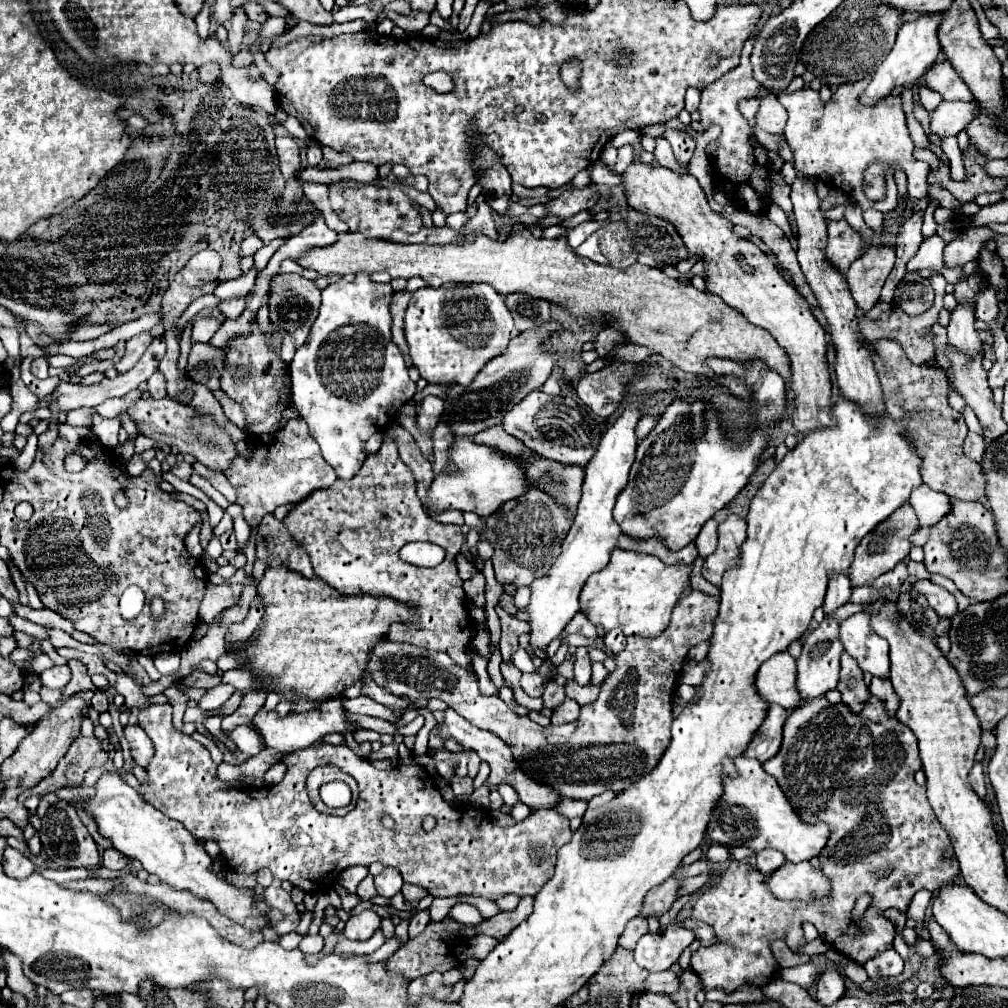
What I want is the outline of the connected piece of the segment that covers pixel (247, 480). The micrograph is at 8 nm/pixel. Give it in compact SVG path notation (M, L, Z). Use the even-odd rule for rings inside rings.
M292 418L286 426L274 434L264 434L252 440L254 456L250 460L236 458L224 476L236 490L236 504L242 506L244 517L250 527L257 526L264 514L274 512L282 504L298 504L314 490L332 486L336 474L332 466L322 458L318 442L310 434L304 418Z

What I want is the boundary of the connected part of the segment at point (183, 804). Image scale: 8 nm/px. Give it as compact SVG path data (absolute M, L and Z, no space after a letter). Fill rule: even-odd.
M154 704L154 706L146 708L146 710L142 710L142 712L138 714L138 724L140 724L142 730L146 730L146 734L150 736L150 740L154 742L154 748L156 748L156 752L154 752L154 760L152 760L150 766L146 768L146 772L148 772L148 776L150 776L150 784L148 784L148 786L142 786L142 798L144 798L146 802L150 802L152 806L156 806L156 808L158 808L162 814L166 814L168 818L174 818L174 820L178 820L180 824L184 824L184 828L186 828L186 830L188 830L198 842L214 840L214 842L220 846L220 850L222 850L222 858L226 860L226 864L228 864L234 872L238 872L238 874L252 874L252 872L260 870L262 866L272 866L274 880L278 880L278 882L280 882L280 880L290 880L296 888L306 890L306 892L310 892L310 890L318 890L318 888L320 888L320 890L328 890L328 888L332 888L332 886L336 884L336 878L340 876L340 872L342 872L344 868L348 868L348 866L356 866L356 864L368 866L368 864L372 864L372 862L382 862L384 866L398 868L400 874L402 874L402 878L404 878L404 882L418 884L418 886L426 888L432 896L474 894L474 896L484 896L484 898L488 898L488 900L496 900L498 896L504 896L504 894L510 894L510 892L512 892L512 894L518 894L518 896L536 896L536 894L540 892L540 888L544 886L544 882L548 882L548 878L552 878L552 874L554 874L556 850L562 848L564 844L568 844L570 838L572 838L572 832L570 832L570 826L568 826L568 818L560 816L560 814L554 812L554 810L534 810L526 820L522 820L522 822L518 822L518 824L514 824L514 826L510 826L510 828L492 826L492 822L490 822L490 818L488 818L488 816L490 816L488 810L478 810L478 812L476 812L472 806L468 806L468 810L456 810L456 808L448 806L448 804L444 802L440 790L436 788L434 780L428 776L428 772L426 772L422 766L414 766L414 764L412 764L412 766L404 766L404 764L402 764L398 770L396 770L396 768L392 768L392 770L378 770L378 768L374 768L368 760L356 756L354 750L352 750L350 746L314 744L314 746L308 746L308 748L302 748L302 750L290 752L290 754L286 754L286 756L280 760L280 762L286 764L286 774L284 774L284 780L278 782L276 786L270 786L270 788L258 788L258 790L238 790L237 788L228 789L226 788L226 782L222 782L222 780L216 778L216 764L212 762L210 752L208 752L200 742L196 742L196 740L192 740L190 736L186 736L186 734L174 730L174 726L172 726L172 706L170 706L170 704ZM320 764L338 764L339 768L344 770L347 774L350 774L350 776L358 782L358 787L360 789L358 804L356 804L356 808L354 808L352 812L348 812L346 816L322 814L322 812L318 812L318 810L308 802L308 794L306 794L306 776L308 776L308 772L310 772L312 768L316 768L316 766L320 766ZM384 812L390 814L390 816L394 818L394 822L396 822L394 828L390 828L390 830L386 830L386 828L380 826L380 816L382 816ZM424 816L434 816L434 818L438 820L438 824L436 824L434 830L430 830L430 832L424 832L424 830L422 830L422 820L424 820Z

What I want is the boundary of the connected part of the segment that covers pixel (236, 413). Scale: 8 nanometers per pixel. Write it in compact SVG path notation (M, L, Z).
M218 390L214 396L216 396L216 398L218 398L218 402L222 404L222 408L224 408L224 414L228 416L228 420L232 420L236 426L244 428L244 412L240 410L240 406L238 406L236 402L228 400L228 396L226 396L222 390Z

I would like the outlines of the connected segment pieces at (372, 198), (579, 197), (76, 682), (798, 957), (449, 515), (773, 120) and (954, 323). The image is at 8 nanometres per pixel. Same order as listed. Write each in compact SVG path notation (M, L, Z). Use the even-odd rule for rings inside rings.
M330 184L330 202L336 214L348 224L352 232L358 230L368 238L388 238L396 226L404 226L404 230L416 230L422 226L422 218L414 208L414 202L398 188L386 190L372 184L362 188L342 188L338 184Z
M586 186L582 190L566 190L562 192L558 198L550 198L544 204L546 214L556 216L558 218L558 226L564 224L564 220L572 218L576 212L580 210L588 210L596 204L598 192L594 190L594 186Z
M70 660L68 668L72 670L72 680L66 684L66 688L62 692L64 698L68 698L72 694L78 694L78 692L84 692L84 690L92 690L90 674L88 674L86 666L80 660Z
M784 938L772 942L772 950L774 950L774 956L778 958L778 964L780 964L782 968L786 968L786 966L798 966L798 964L808 962L808 956L802 956L802 954L792 952L792 950L786 946Z
M446 510L444 514L432 514L432 518L436 518L438 522L446 522L446 524L464 524L464 518L462 518L462 512L458 510Z
M768 92L768 94L760 96L760 108L758 108L758 114L756 114L756 128L766 130L766 132L782 134L786 118L788 118L786 110L778 102L776 94Z
M964 300L956 306L956 310L952 310L950 324L948 324L948 342L970 356L982 350L982 340L978 338L974 320L976 320L974 304Z

